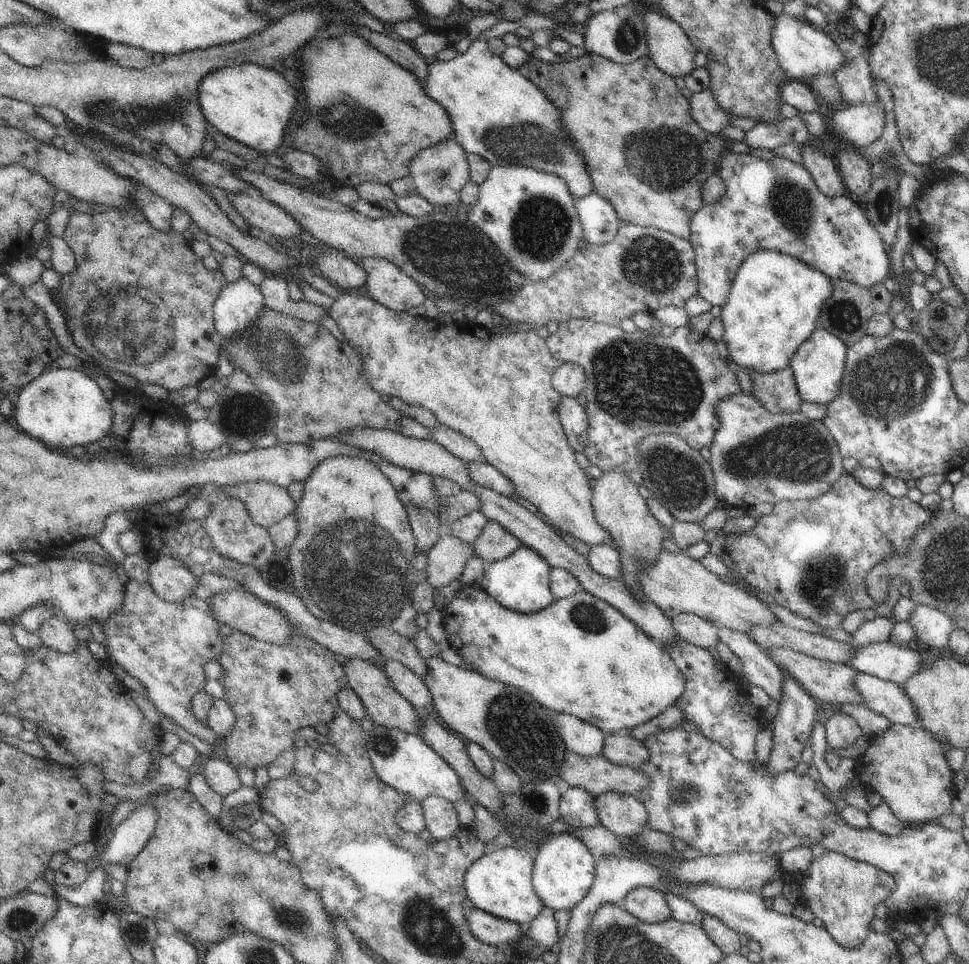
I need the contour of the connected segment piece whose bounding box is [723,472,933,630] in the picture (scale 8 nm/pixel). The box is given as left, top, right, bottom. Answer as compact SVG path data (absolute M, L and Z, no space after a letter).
M844 472L844 474L839 478L836 487L830 490L830 492L826 492L824 496L820 496L820 498L812 498L812 500L778 502L778 504L773 505L772 512L768 515L760 516L760 520L758 520L754 525L754 528L748 530L748 532L745 532L744 534L727 534L723 552L730 556L730 560L732 560L736 568L734 572L736 572L736 574L748 584L754 586L754 588L758 588L758 590L761 590L762 592L766 592L766 594L770 594L770 596L772 596L780 606L788 608L792 614L806 618L806 620L812 620L812 622L816 622L818 626L830 630L830 628L840 628L842 622L844 622L844 618L846 618L850 612L857 610L865 611L868 608L872 608L872 610L876 611L877 616L892 618L892 610L894 610L894 606L896 606L898 600L901 598L900 586L903 582L900 580L900 577L895 577L892 580L890 588L888 589L888 596L885 598L884 602L879 603L875 601L867 591L865 583L866 576L876 565L883 560L887 560L888 556L908 552L908 548L912 545L912 540L914 540L916 532L918 532L920 528L922 528L922 526L932 518L932 516L933 512L926 510L921 503L914 502L909 497L896 498L890 496L888 492L882 488L871 490L856 481L850 472Z

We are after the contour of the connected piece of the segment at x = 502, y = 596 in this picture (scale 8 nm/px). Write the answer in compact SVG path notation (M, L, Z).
M520 544L510 556L486 567L478 584L502 606L514 612L534 614L557 601L550 590L550 572L552 567L545 558L526 544Z

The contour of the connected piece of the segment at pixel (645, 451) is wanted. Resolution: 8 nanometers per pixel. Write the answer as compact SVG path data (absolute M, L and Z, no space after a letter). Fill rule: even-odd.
M672 433L650 434L638 446L638 472L642 475L651 498L657 500L677 520L688 523L701 523L720 504L714 489L714 474L710 462L705 460L698 450L690 448L686 440Z

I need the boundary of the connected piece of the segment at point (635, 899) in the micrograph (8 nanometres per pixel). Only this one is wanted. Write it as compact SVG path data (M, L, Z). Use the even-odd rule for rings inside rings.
M636 887L625 896L622 907L648 924L658 924L671 916L664 895L650 887Z

